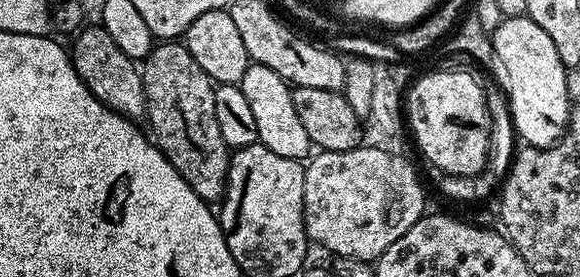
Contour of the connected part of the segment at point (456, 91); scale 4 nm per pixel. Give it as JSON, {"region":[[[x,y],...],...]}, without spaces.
{"region":[[[463,69],[427,73],[405,93],[405,117],[423,157],[441,173],[476,177],[485,167],[491,134],[487,93],[479,81]]]}

